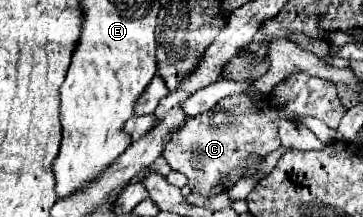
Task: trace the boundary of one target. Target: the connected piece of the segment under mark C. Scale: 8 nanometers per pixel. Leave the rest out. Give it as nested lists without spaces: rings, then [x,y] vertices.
[[[298,72],[284,78],[272,88],[272,92],[260,100],[254,100],[246,94],[226,96],[212,110],[188,118],[178,134],[166,144],[162,156],[168,160],[172,170],[188,178],[188,186],[194,194],[208,196],[218,184],[234,186],[240,176],[244,176],[248,158],[264,158],[268,152],[280,146],[280,136],[276,134],[276,118],[288,118],[298,122],[304,116],[320,118],[326,126],[338,128],[346,108],[340,104],[336,86],[328,80]]]

